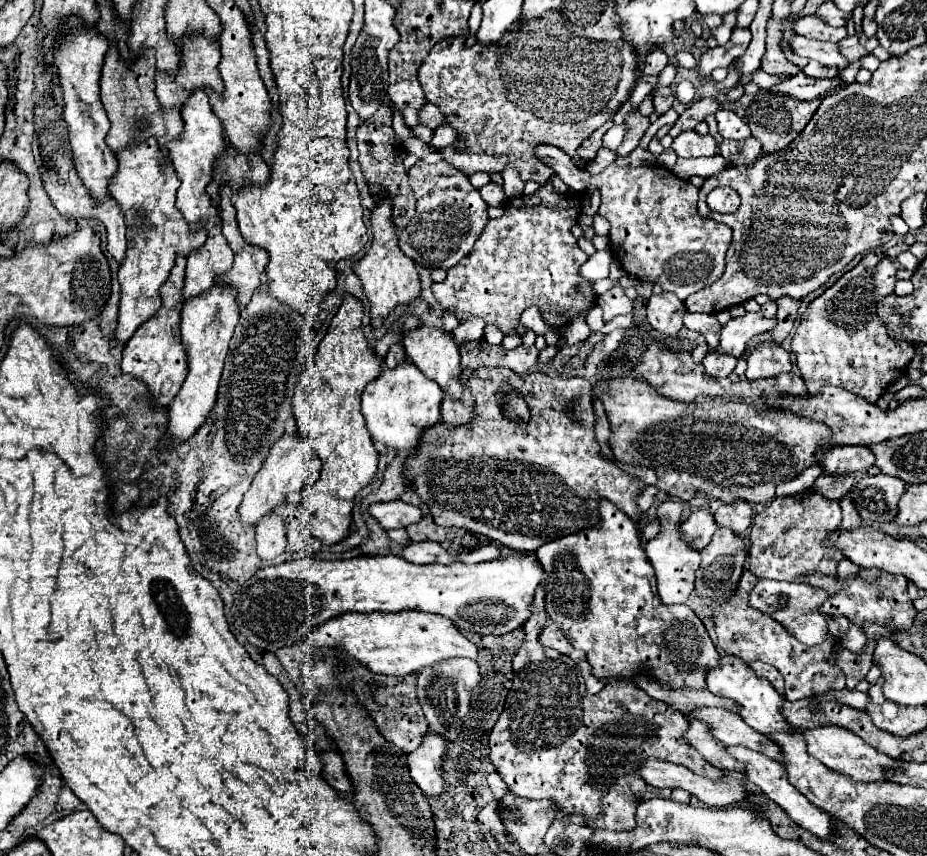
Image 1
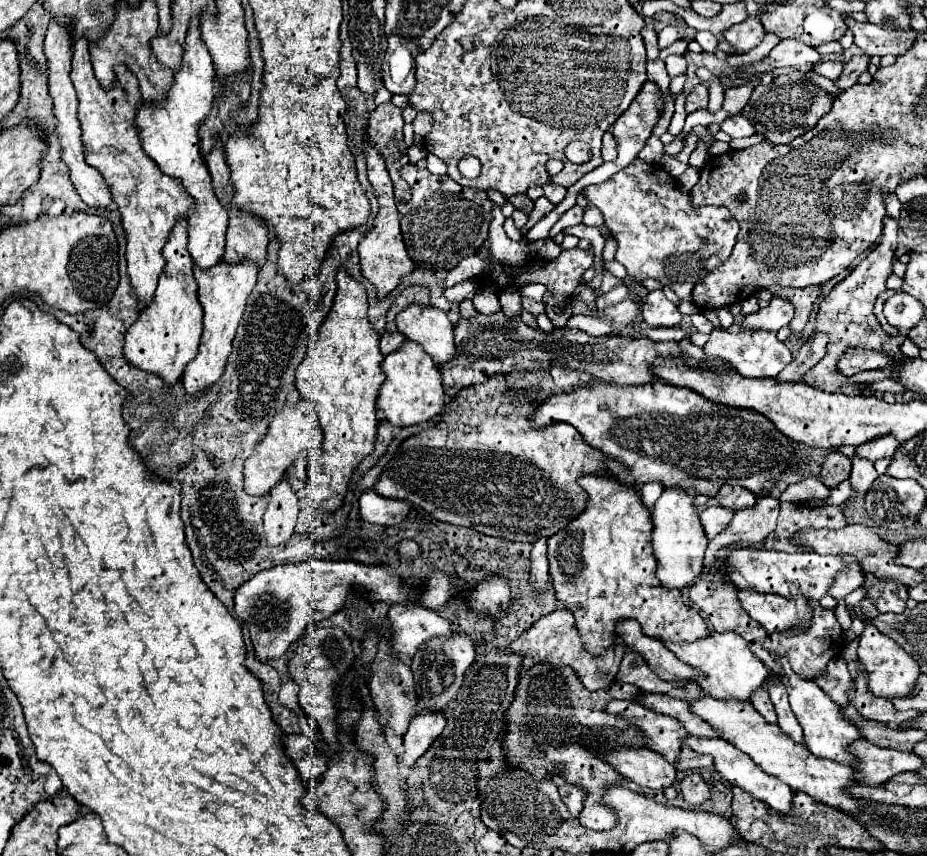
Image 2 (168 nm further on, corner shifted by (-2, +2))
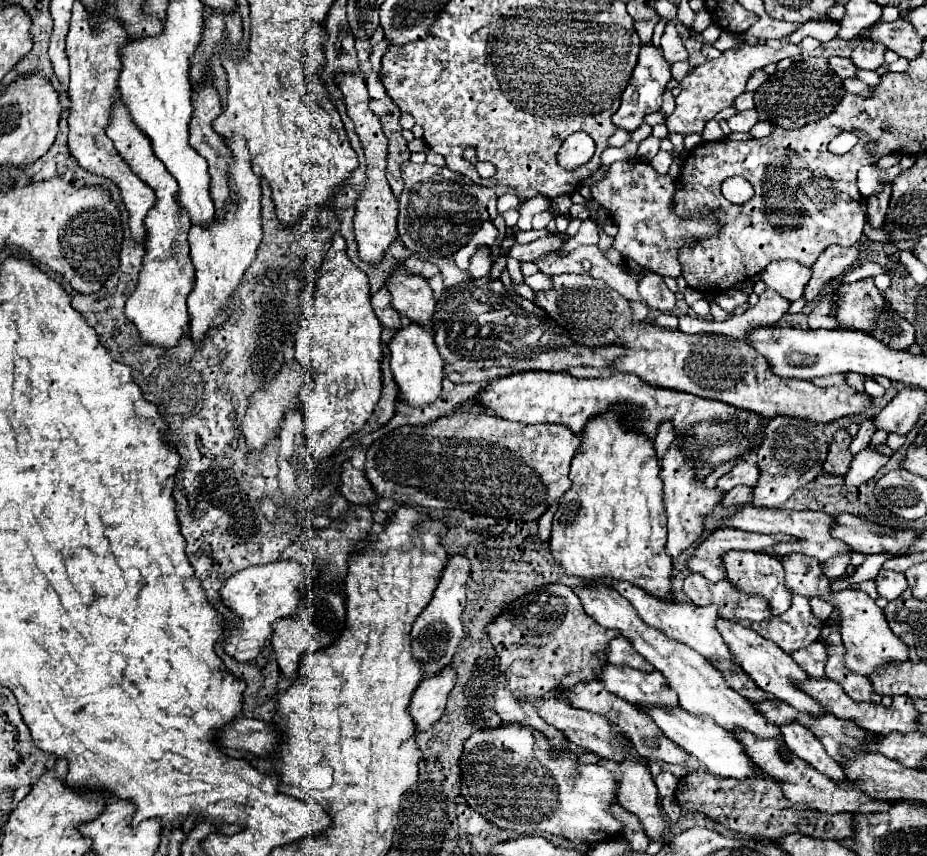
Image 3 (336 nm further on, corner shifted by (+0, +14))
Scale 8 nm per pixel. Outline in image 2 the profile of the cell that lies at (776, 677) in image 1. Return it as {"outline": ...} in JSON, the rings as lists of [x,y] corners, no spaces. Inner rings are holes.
{"outline":[[[770,678],[770,680],[768,680],[768,692],[770,692],[772,704],[774,704],[776,714],[778,714],[776,724],[780,726],[780,730],[782,730],[790,740],[794,740],[796,744],[806,746],[804,736],[802,736],[802,728],[800,728],[800,724],[796,724],[796,716],[792,714],[792,708],[790,708],[790,704],[788,704],[788,696],[784,696],[784,688],[780,688],[780,684],[778,684],[776,678]]]}

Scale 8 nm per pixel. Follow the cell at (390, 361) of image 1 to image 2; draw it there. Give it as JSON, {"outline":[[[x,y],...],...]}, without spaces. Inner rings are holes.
{"outline":[[[382,330],[382,334],[380,334],[380,350],[382,350],[382,354],[388,356],[392,350],[400,348],[400,344],[404,344],[404,340],[406,340],[406,336],[400,334],[398,330],[396,332]]]}

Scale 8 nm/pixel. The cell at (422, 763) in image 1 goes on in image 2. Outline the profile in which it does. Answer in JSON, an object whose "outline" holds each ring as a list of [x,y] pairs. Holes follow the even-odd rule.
{"outline":[[[424,710],[410,720],[410,726],[404,734],[404,754],[402,762],[412,766],[428,748],[430,744],[442,734],[446,726],[446,716],[442,712]]]}

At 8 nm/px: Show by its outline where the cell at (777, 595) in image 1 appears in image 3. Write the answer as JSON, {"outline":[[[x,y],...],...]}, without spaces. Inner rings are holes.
{"outline":[[[726,552],[724,554],[724,564],[726,564],[726,572],[728,572],[728,580],[730,584],[746,594],[760,594],[768,600],[770,610],[774,616],[780,616],[782,612],[786,612],[790,608],[790,600],[792,600],[792,592],[786,588],[784,582],[784,568],[782,562],[774,556],[768,554],[760,554],[760,552]]]}

